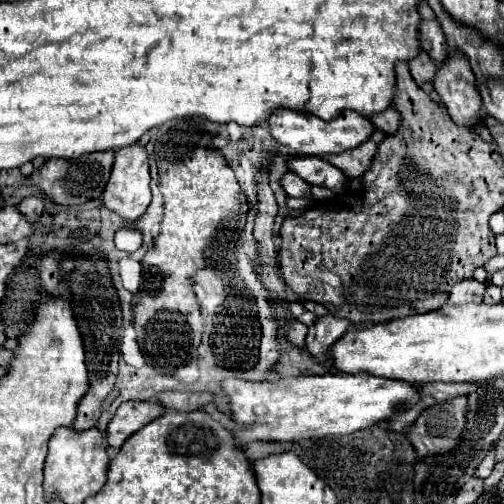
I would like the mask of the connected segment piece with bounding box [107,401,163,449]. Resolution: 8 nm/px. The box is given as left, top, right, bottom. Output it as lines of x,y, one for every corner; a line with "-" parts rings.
127,401
123,403
115,417
107,425
107,445
121,447
129,435
151,423
153,419
163,415
163,407
155,401

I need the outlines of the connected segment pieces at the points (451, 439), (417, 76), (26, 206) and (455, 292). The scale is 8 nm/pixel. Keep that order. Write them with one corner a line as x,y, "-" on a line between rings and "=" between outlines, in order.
463,395
451,397
445,403
427,407
407,431
419,455
445,453
457,447
459,433
463,433
467,415
467,399
=
421,51
417,57
413,57
407,65
409,65
409,71
411,71
417,85
431,81
431,75
435,75
435,71
437,71
437,65
433,63
433,59
425,51
=
27,197
17,205
19,213
25,215
27,221
35,221
43,213
43,199
41,197
=
467,279
467,281
459,281
453,285
449,293
449,301
451,303
481,303
483,293
485,293
485,283

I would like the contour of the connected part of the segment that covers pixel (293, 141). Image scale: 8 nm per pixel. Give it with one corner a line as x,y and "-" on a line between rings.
277,109
267,119
267,123
269,123
269,131
277,143
289,147
297,155
317,155
317,157
325,157
329,153
343,153
347,149
353,149
359,143
367,141
373,133
373,123
355,111
341,111
337,119
323,121
323,119
319,119
311,113
305,113
305,111

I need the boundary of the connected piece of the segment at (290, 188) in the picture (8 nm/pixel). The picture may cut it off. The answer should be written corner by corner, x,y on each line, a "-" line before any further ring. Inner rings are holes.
291,171
281,177
281,187
289,197
309,197
309,191
311,191
311,185
305,183
303,179
299,179

